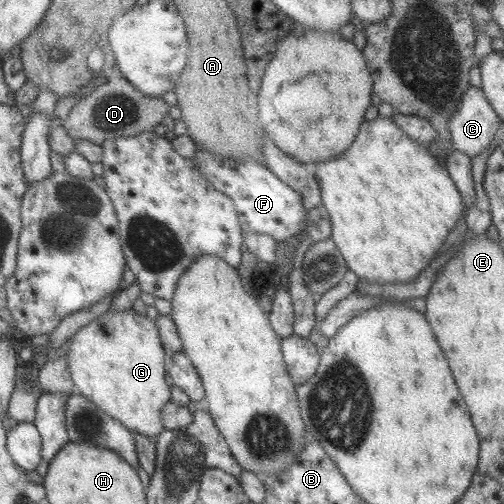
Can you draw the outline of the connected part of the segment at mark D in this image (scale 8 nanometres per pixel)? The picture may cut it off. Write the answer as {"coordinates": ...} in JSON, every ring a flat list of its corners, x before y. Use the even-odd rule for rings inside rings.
{"coordinates":[[114,66,109,73,97,81,97,87,86,97,81,96,61,122,67,135,74,141,89,140,101,144,104,140,117,137,134,137,145,131,152,131,168,114,169,106,161,97,147,96,130,85,119,69]]}

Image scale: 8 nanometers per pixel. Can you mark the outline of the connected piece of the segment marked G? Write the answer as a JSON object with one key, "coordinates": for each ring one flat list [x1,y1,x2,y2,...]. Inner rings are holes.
{"coordinates":[[131,308,105,312,70,336,64,358,75,391,120,422,127,430,150,439,155,439,161,431,166,430,161,424,161,407,170,400,170,387,165,384,168,361,161,347,157,327,146,315,136,313]]}

